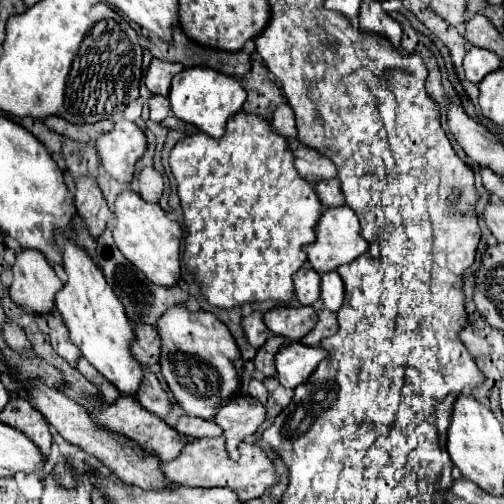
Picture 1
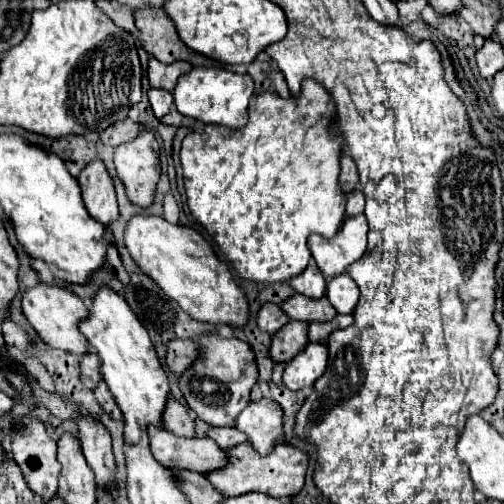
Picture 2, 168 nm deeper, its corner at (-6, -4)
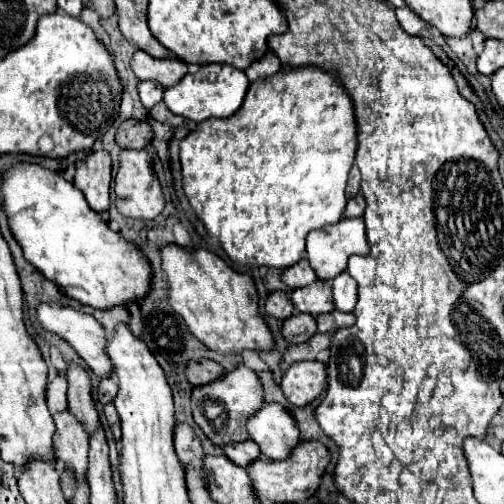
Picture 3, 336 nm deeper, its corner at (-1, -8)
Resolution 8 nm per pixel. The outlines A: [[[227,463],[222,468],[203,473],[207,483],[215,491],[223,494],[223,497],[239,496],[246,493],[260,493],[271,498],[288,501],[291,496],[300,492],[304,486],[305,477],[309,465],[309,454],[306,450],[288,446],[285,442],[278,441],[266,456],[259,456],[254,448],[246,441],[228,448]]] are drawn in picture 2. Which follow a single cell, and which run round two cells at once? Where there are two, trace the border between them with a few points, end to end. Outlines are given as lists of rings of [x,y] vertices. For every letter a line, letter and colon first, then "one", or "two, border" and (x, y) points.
A: one

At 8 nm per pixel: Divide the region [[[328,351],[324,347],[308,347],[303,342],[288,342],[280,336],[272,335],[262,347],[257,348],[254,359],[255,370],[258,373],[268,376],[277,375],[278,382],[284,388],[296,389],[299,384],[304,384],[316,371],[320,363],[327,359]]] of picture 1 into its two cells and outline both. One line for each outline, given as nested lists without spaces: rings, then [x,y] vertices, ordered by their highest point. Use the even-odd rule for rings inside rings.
[[[270,336],[262,347],[257,348],[254,359],[255,370],[265,377],[277,375],[275,356],[277,356],[278,351],[280,351],[287,342],[286,339],[283,339],[280,336]]]
[[[287,342],[275,356],[277,379],[284,388],[296,389],[299,384],[304,384],[308,378],[316,371],[320,363],[327,359],[328,351],[324,347],[308,347],[303,342]]]

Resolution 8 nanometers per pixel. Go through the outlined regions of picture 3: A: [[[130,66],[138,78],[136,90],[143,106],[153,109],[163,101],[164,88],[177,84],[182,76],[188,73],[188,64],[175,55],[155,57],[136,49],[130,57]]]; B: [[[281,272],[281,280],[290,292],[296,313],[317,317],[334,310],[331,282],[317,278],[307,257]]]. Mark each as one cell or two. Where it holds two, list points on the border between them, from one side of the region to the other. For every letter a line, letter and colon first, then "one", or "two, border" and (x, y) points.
A: two, border (138, 81), (141, 79), (153, 79), (164, 87)
B: two, border (318, 279), (307, 285), (295, 287), (290, 292)

